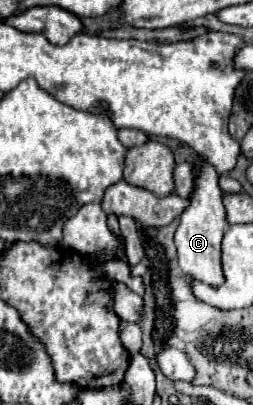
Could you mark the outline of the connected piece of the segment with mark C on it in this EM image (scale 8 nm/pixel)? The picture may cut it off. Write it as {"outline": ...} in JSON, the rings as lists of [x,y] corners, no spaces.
{"outline":[[[202,160],[200,166],[196,166],[196,192],[190,198],[190,206],[180,218],[180,226],[176,230],[176,250],[178,250],[178,266],[182,270],[182,276],[190,280],[198,280],[204,284],[210,284],[214,288],[224,284],[224,274],[222,274],[222,236],[228,226],[226,222],[226,212],[222,204],[222,190],[218,186],[218,174],[216,170]]]}

